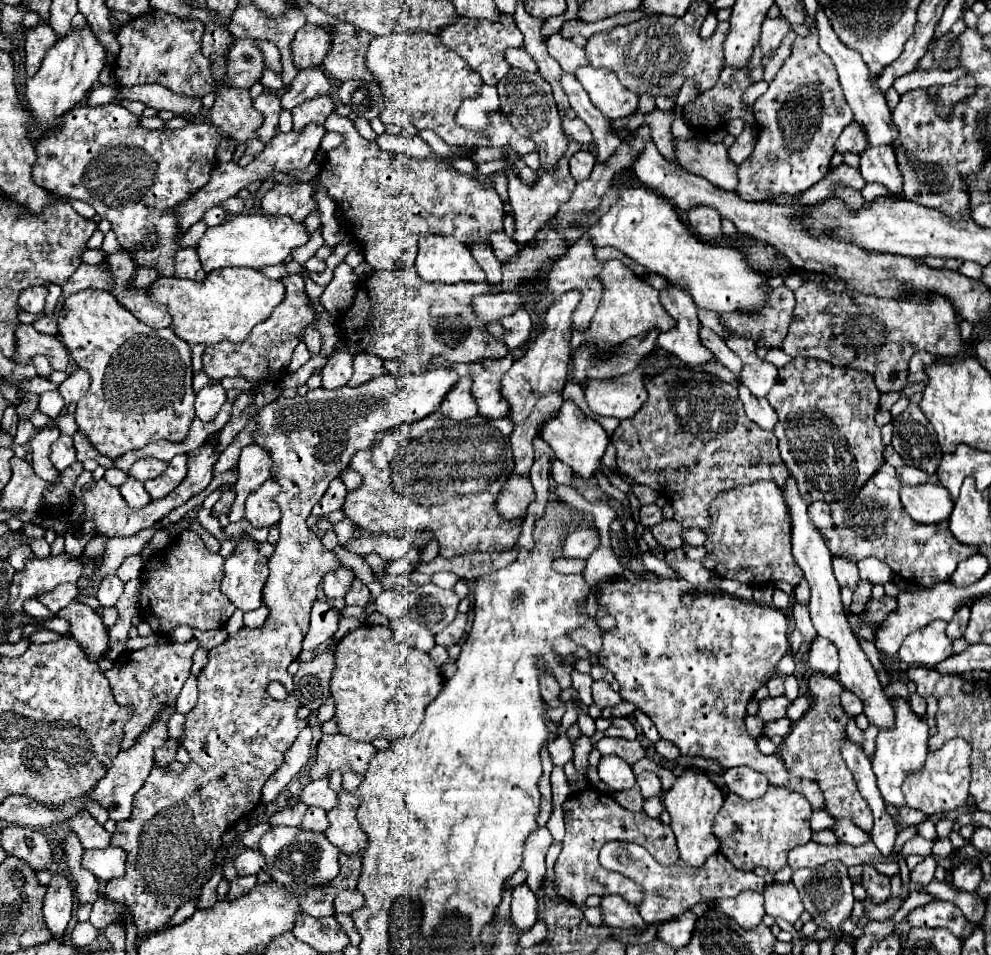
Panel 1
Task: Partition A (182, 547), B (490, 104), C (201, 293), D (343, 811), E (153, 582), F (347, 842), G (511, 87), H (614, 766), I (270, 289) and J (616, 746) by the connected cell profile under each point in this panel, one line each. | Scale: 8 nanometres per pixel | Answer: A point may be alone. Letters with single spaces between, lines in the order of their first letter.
A E
B
C I
D F
G
H
J

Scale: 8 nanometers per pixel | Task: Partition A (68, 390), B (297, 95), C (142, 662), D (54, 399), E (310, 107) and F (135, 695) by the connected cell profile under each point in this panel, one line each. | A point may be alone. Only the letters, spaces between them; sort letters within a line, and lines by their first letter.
A
B
C F
D
E

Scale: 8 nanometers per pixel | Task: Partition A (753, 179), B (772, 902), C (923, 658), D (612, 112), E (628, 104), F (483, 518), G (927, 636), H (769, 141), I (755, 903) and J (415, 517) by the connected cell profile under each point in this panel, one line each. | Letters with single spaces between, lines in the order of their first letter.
A H
B
C G
D E
F J
I

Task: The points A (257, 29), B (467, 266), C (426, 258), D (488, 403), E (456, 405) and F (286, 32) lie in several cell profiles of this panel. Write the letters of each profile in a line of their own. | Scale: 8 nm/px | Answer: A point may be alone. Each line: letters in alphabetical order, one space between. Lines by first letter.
A F
B C
D
E

